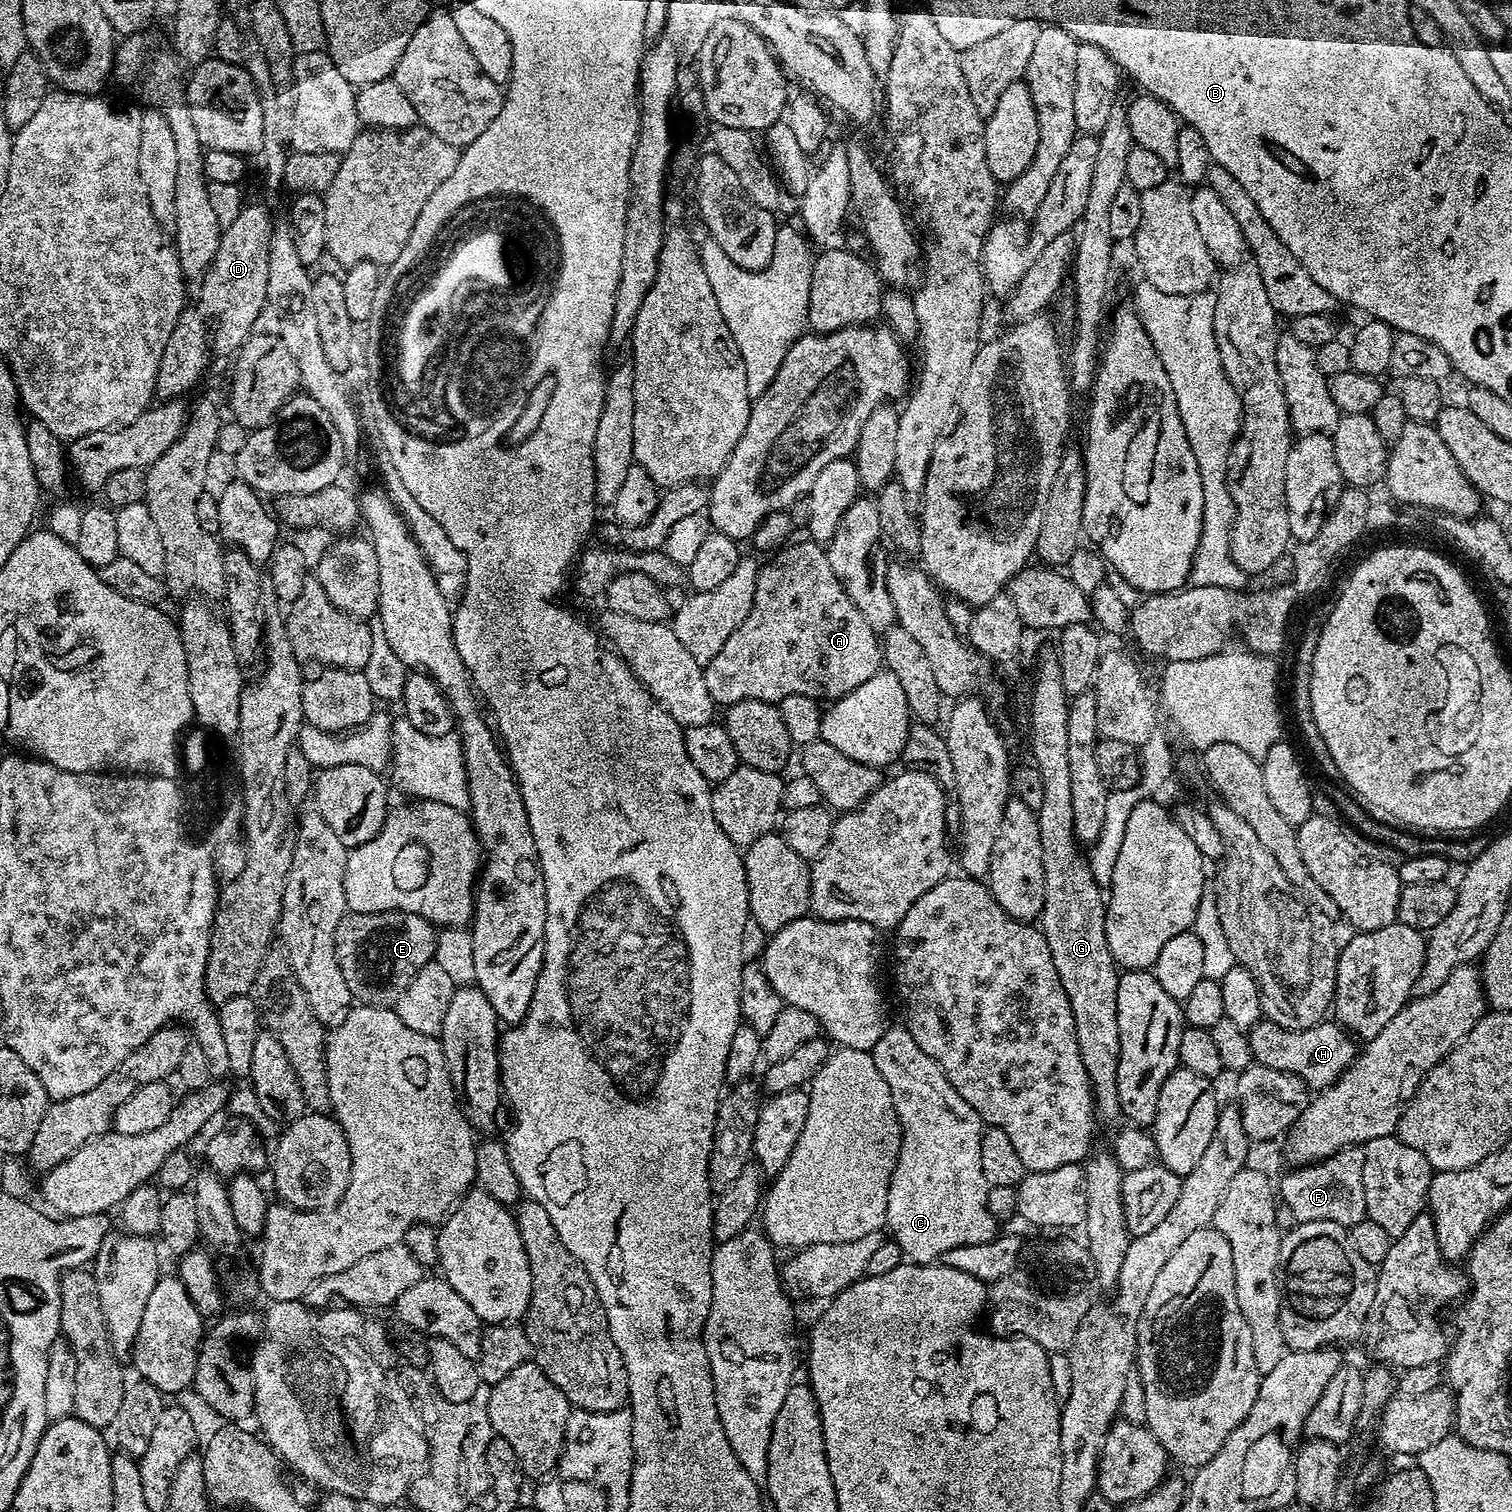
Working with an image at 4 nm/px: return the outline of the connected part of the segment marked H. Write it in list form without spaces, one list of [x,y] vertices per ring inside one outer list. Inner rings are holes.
[[[1261,1018],[1254,1027],[1247,1029],[1253,1061],[1262,1066],[1270,1066],[1270,1070],[1282,1070],[1294,1074],[1298,1078],[1302,1078],[1309,1089],[1329,1088],[1351,1066],[1352,1059],[1356,1057],[1358,1051],[1358,1044],[1349,1033],[1340,1027],[1339,1023],[1328,1023],[1321,1022],[1306,1030],[1290,1030],[1278,1026],[1273,1020]]]

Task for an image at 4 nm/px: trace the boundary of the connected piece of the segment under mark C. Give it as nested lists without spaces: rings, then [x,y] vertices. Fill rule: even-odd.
[[[888,1027],[886,1034],[878,1038],[870,1051],[870,1059],[878,1074],[882,1074],[886,1086],[890,1086],[890,1098],[900,1123],[900,1153],[890,1178],[886,1228],[892,1231],[889,1232],[891,1239],[911,1263],[931,1264],[943,1258],[946,1250],[954,1250],[954,1246],[974,1246],[995,1240],[998,1235],[998,1222],[988,1209],[990,1185],[986,1182],[986,1174],[982,1174],[982,1138],[986,1125],[970,1102],[950,1086],[934,1058],[914,1042],[907,1027],[899,1027]]]

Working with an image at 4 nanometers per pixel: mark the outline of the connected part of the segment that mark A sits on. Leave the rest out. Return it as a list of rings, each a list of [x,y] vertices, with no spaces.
[[[804,538],[801,544],[792,542],[779,549],[772,558],[758,574],[754,606],[750,606],[746,622],[726,638],[726,646],[714,654],[712,661],[703,665],[707,689],[716,706],[743,700],[779,702],[790,694],[806,694],[824,702],[835,702],[881,671],[882,644],[878,634],[870,622],[862,618],[858,606],[850,602],[830,566],[827,551],[819,543]]]

